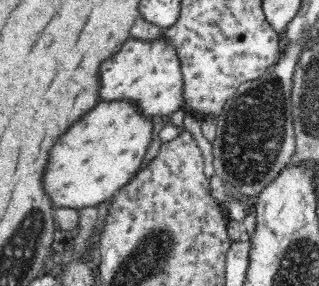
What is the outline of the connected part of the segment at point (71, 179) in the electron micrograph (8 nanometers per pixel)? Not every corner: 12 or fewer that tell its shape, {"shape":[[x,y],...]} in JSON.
{"shape":[[105,101],[53,147],[56,208],[96,207],[141,170],[151,116]]}

